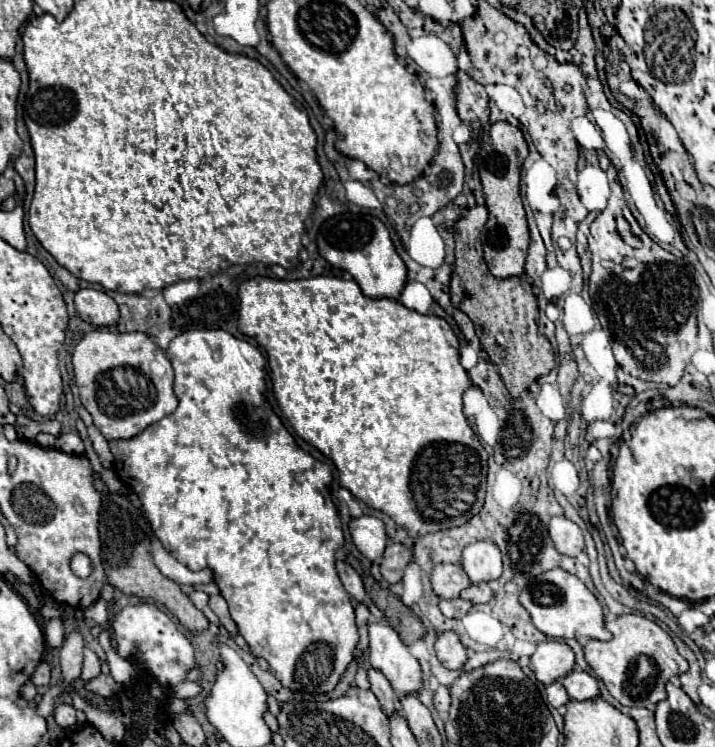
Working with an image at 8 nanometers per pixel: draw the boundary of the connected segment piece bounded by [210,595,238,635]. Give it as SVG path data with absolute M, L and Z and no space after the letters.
M212 595L210 597L210 609L218 615L220 623L226 627L226 631L230 635L238 635L238 627L234 627L234 621L230 619L230 613L228 613L228 603L222 595Z

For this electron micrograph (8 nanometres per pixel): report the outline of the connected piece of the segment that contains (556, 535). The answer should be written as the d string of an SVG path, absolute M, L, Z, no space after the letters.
M552 517L550 525L548 525L548 533L550 533L552 543L556 545L556 549L562 555L576 557L576 555L580 555L584 551L582 529L576 523L572 523L570 519L566 519L566 517Z

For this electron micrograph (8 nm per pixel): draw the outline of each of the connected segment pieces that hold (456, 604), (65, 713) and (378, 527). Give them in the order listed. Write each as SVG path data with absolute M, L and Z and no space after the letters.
M440 599L440 611L446 615L446 617L462 617L468 613L468 609L472 607L472 603L466 603L464 599Z
M60 703L54 711L54 719L60 727L70 727L76 723L76 709L68 703Z
M364 515L360 519L352 519L350 521L350 533L354 539L354 545L358 547L358 551L370 559L376 561L382 557L384 549L386 549L386 525L382 523L382 519Z

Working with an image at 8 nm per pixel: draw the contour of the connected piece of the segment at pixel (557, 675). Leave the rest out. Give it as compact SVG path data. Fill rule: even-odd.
M564 641L538 643L536 653L530 657L530 669L540 683L550 685L572 673L574 651Z

